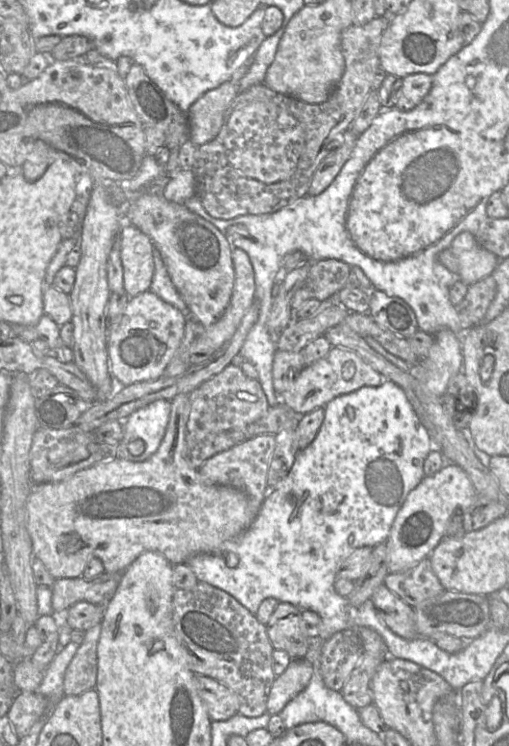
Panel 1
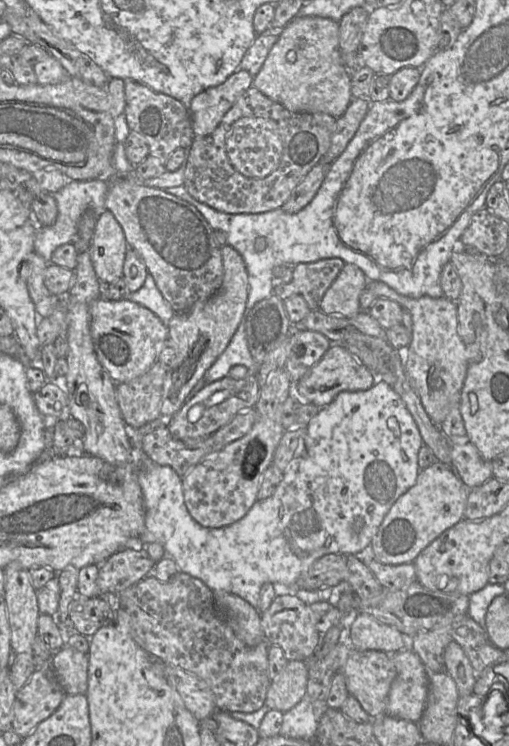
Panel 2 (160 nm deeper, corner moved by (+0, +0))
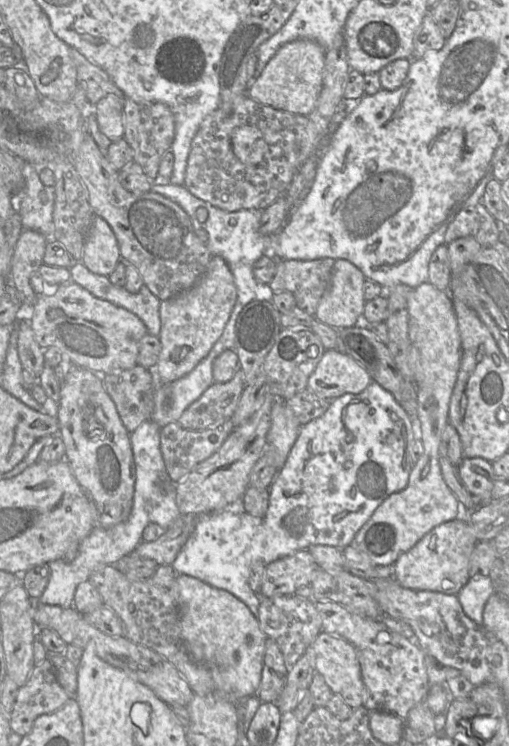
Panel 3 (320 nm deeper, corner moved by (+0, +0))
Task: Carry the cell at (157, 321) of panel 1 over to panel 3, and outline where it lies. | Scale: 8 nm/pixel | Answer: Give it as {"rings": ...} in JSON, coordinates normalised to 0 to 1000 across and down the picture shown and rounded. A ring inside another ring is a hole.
{"rings":[[[143,377],[104,387],[96,395],[75,395],[61,414],[59,434],[83,468],[112,465],[139,488],[191,503],[265,492],[275,457],[291,448],[285,434],[263,420],[187,398]]]}

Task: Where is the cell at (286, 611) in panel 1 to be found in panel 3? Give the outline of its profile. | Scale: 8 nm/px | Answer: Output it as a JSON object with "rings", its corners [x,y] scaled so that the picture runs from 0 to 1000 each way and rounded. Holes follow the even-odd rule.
{"rings":[[[580,798],[513,802],[507,834],[525,855],[534,855],[546,863],[564,893],[564,899],[582,890],[601,870],[633,847],[633,830],[619,814],[617,804]]]}

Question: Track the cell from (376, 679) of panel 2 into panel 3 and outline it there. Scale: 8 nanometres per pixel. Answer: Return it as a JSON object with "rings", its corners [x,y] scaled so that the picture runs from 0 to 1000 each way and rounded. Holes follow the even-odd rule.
{"rings":[[[637,846],[611,866],[621,878],[621,902],[637,908],[650,926],[692,950],[711,946],[715,918],[697,866]]]}

